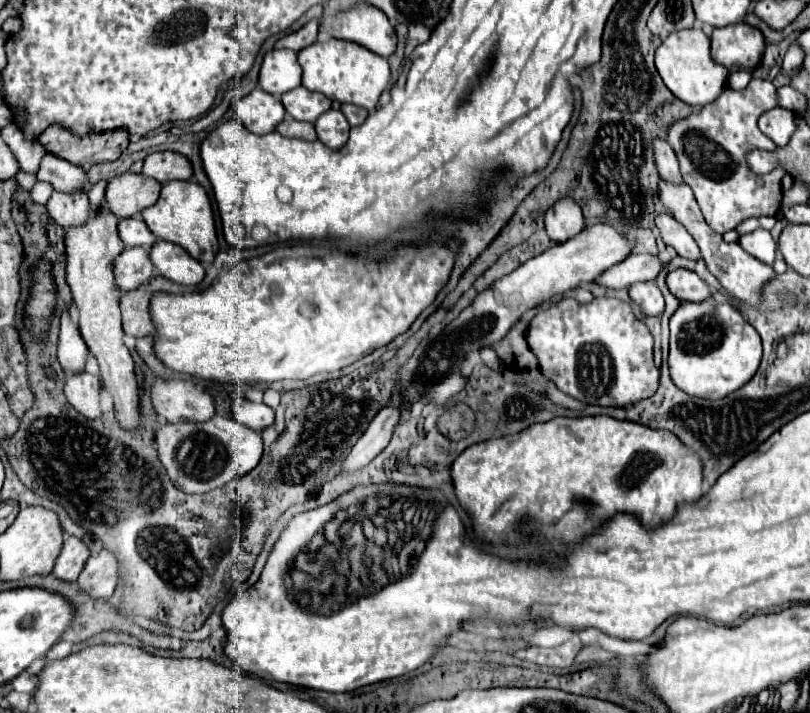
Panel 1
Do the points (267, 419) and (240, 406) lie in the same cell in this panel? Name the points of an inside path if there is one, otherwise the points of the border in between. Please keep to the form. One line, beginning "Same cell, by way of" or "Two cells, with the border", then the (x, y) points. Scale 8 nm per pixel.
Same cell, by way of (267, 415)

